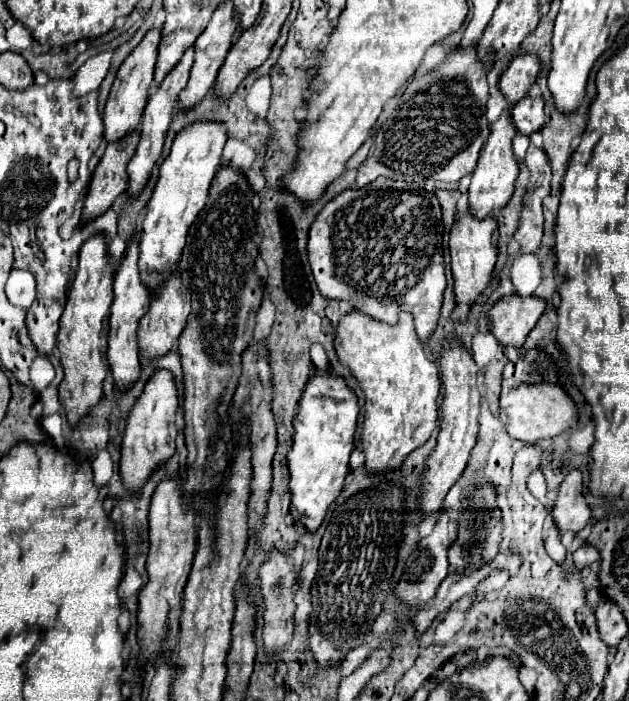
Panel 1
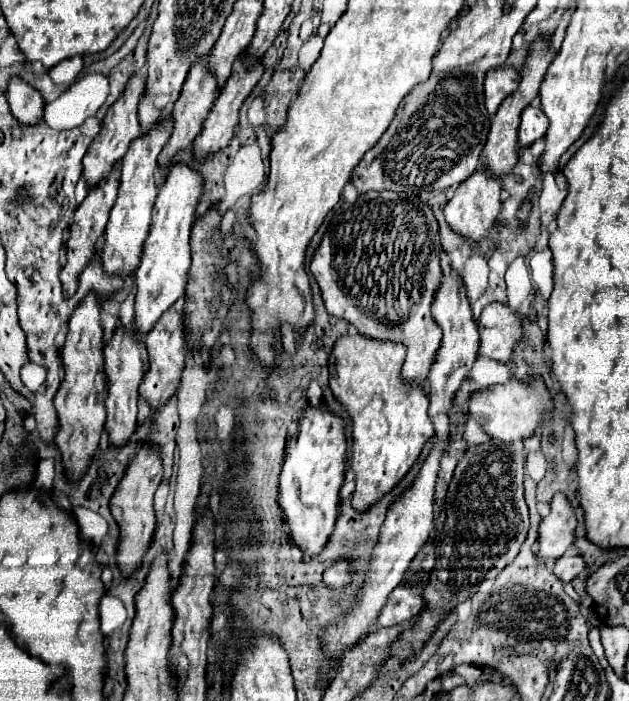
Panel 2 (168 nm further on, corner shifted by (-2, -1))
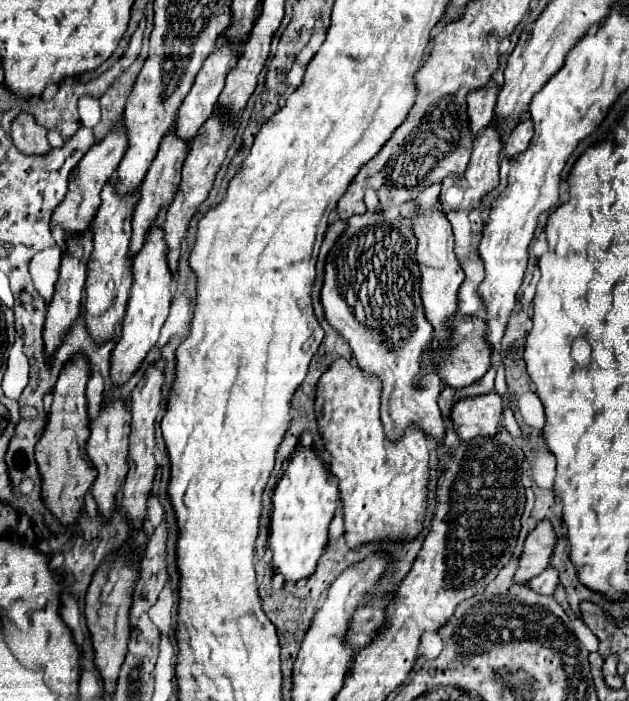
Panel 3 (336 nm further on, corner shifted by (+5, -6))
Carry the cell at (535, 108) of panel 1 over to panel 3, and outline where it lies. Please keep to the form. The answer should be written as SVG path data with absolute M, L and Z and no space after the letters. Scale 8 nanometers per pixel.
M521 122L513 128L513 134L509 134L509 138L505 140L505 156L507 158L515 158L517 154L521 154L529 142L533 138L533 122Z

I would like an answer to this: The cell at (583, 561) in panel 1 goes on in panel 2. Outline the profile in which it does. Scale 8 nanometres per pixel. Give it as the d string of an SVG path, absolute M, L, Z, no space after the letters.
M574 555L574 557L560 557L556 561L556 569L554 569L554 575L562 581L572 581L574 577L578 577L582 571L586 569L584 565L584 559L580 555Z

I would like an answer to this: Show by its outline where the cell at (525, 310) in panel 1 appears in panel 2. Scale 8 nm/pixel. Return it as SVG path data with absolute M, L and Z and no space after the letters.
M490 303L480 319L480 355L496 361L508 361L522 339L522 317L506 303Z

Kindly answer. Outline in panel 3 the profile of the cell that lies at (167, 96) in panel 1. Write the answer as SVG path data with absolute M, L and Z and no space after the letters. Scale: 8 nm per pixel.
M109 182L101 192L101 206L91 222L93 232L93 252L87 264L87 296L85 296L85 328L95 344L105 344L115 338L115 326L125 316L129 288L133 282L131 258L129 258L129 240L131 240L131 218L135 204L139 200L137 192L119 196L115 184Z

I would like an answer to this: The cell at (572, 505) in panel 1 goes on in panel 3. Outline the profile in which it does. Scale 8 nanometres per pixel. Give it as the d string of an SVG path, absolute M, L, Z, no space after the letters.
M541 520L537 522L535 530L529 532L525 546L523 546L523 554L519 558L519 568L513 576L513 582L525 584L531 578L535 578L537 574L541 574L547 566L549 566L549 558L553 554L555 548L555 532L549 520Z

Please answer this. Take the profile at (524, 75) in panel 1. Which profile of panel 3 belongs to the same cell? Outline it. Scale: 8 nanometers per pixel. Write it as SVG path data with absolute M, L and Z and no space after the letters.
M489 84L487 88L479 88L469 94L467 114L469 114L469 128L473 136L477 136L481 130L485 130L493 122L497 94L499 94L497 84Z

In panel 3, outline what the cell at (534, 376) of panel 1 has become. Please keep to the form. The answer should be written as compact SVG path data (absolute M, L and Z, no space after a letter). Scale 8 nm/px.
M495 392L457 400L451 408L451 420L457 436L461 440L471 440L475 436L493 436L503 424L501 408L501 398Z

